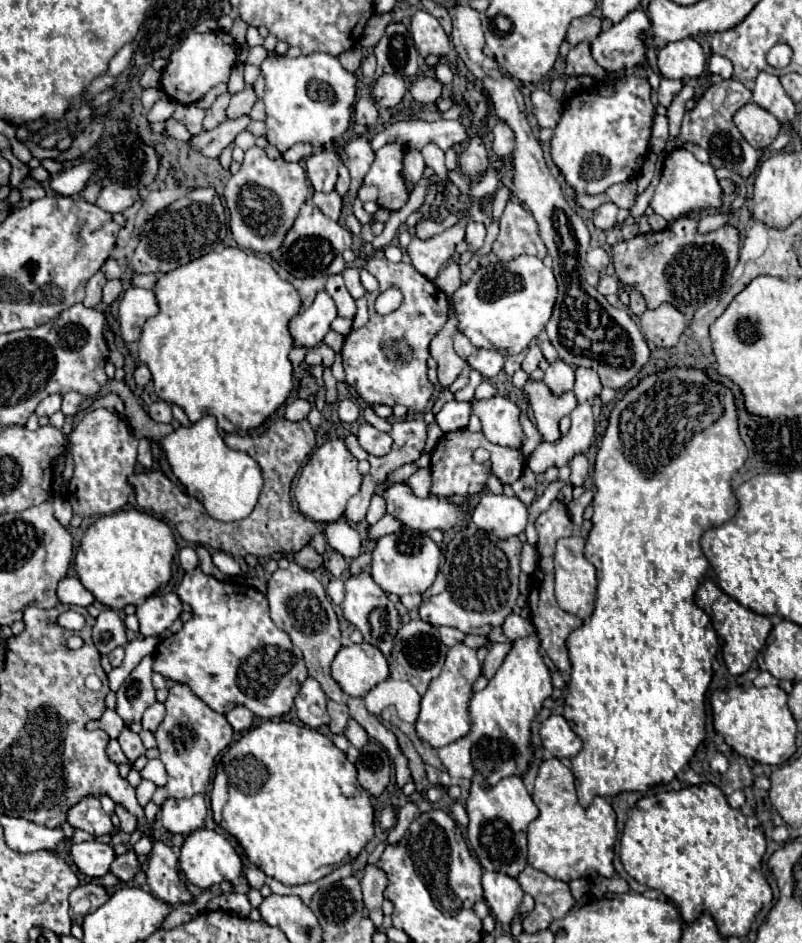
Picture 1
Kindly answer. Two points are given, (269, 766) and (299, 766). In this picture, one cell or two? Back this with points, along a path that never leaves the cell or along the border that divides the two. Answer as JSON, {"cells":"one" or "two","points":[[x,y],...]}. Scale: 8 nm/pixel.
{"cells":"one","points":[[284,768]]}

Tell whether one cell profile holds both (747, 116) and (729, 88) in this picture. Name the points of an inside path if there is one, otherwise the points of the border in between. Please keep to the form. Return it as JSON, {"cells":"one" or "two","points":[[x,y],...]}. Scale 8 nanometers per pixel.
{"cells":"two","points":[[751,102],[738,109],[733,120],[740,133],[744,136],[744,139],[761,152]]}

